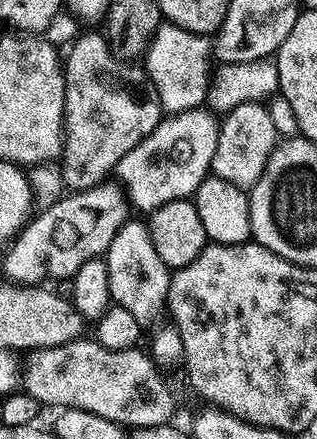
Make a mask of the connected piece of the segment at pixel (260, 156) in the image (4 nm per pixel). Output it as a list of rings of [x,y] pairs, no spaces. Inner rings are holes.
[[[261,102],[239,104],[220,119],[219,140],[215,144],[211,167],[212,177],[222,178],[242,188],[252,188],[259,176],[263,176],[263,168],[278,141],[279,136],[275,132],[275,124],[271,124],[268,105]]]

